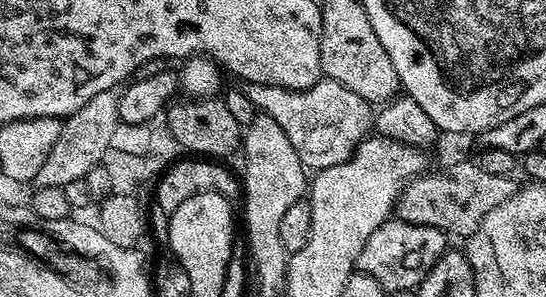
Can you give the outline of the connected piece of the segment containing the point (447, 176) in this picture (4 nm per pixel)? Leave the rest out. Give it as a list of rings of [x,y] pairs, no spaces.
[[[477,161],[454,162],[443,170],[431,169],[410,179],[398,194],[396,218],[399,222],[431,226],[441,230],[447,236],[459,234],[462,240],[470,237],[480,228],[484,216],[492,212],[516,189],[516,182],[511,175],[496,175],[482,168]]]

